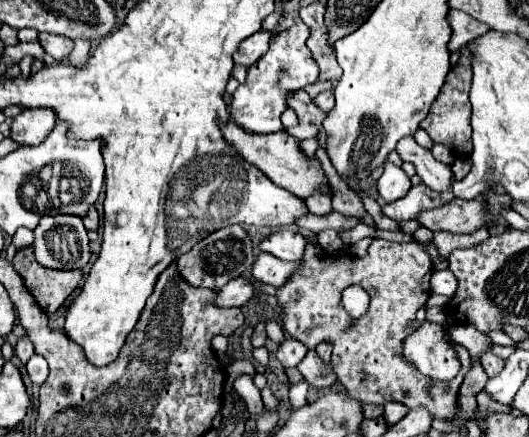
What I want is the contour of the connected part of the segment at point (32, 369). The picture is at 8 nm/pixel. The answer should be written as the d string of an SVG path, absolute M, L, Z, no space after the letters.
M32 355L32 359L28 359L28 363L26 363L26 371L28 371L32 383L42 385L48 377L48 363L40 355Z

